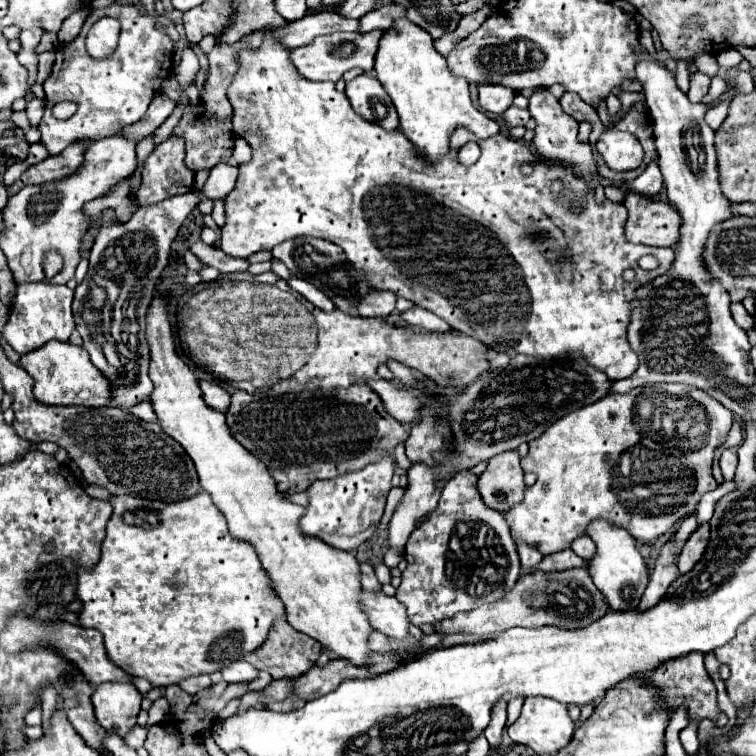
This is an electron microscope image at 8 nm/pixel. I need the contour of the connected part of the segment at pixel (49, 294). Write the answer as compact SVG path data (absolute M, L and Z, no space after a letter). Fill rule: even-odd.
M44 278L40 282L18 284L16 298L10 306L10 320L4 326L6 342L24 354L40 348L48 340L68 342L70 334L74 332L74 318L72 318L72 310L70 310L72 300L74 300L74 290L70 290L66 284L64 286L52 284L48 278Z

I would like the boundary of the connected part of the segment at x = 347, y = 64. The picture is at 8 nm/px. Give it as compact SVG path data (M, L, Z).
M372 30L366 34L360 32L334 32L334 36L318 36L314 42L302 46L302 48L294 48L292 50L292 62L298 68L298 72L308 78L308 80L330 80L330 82L338 82L342 78L344 72L352 70L352 68L362 68L364 72L370 72L374 66L374 54L378 50L378 42L382 38L384 30Z

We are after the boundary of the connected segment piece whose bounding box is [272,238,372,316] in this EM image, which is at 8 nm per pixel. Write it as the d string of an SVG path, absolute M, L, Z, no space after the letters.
M294 238L290 242L282 242L278 246L272 248L272 256L280 262L284 262L288 266L288 270L314 284L316 288L320 288L334 304L338 310L342 310L344 314L356 314L358 312L358 304L372 292L370 282L368 282L368 274L358 272L348 260L346 254L340 246L322 240L322 238Z

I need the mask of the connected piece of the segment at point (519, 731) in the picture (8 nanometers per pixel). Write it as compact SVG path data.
M526 698L524 706L522 706L522 714L520 718L508 726L508 736L516 742L516 744L524 744L530 746L536 754L556 754L558 750L562 750L574 734L574 722L568 716L568 706L566 704L558 704L558 700L550 700L550 698Z

